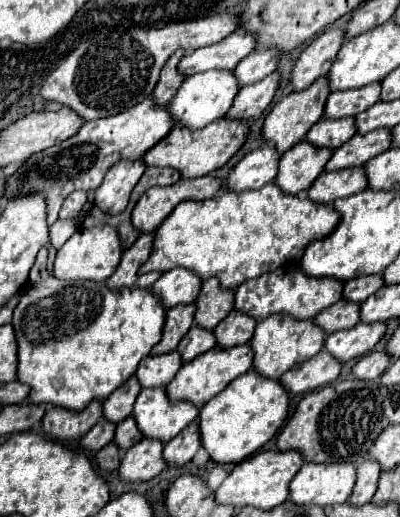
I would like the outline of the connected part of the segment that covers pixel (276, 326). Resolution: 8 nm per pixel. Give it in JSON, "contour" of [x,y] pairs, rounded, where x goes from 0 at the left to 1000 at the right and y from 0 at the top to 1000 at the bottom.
{"contour":[[[685,607],[675,615],[660,615],[645,623],[640,642],[625,658],[625,669],[635,677],[635,716],[665,731],[695,735],[730,708],[790,689],[805,677],[810,658],[815,642],[795,627],[785,627],[785,619],[745,619],[710,607]]]}

